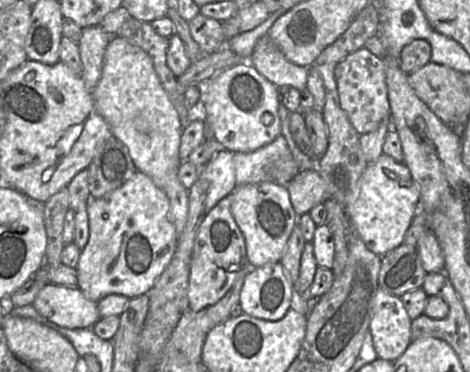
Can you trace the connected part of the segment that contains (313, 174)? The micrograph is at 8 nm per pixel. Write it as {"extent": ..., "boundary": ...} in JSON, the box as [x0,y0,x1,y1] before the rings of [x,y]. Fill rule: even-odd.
{"extent":[287,168,331,216],"boundary":[[[317,168],[299,172],[288,184],[287,189],[295,213],[300,216],[318,204],[331,198],[327,184]]]}

